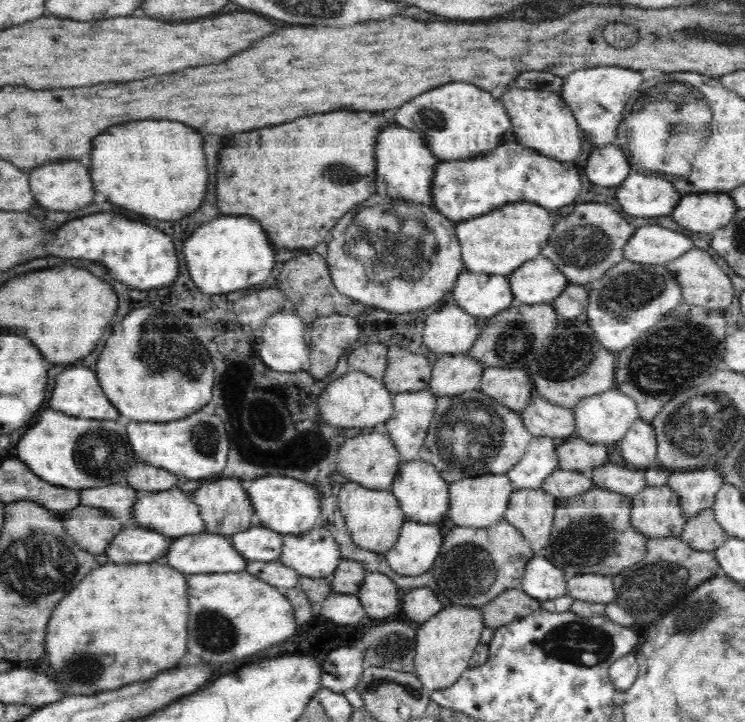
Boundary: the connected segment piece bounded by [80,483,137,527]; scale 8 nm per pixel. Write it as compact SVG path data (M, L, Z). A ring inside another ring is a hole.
M114 484L106 488L81 489L80 504L109 512L125 526L133 522L132 508L136 504L137 490L129 484Z

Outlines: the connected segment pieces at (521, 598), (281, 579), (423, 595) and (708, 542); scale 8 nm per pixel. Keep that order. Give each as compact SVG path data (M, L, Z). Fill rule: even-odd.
M508 589L480 607L480 612L484 616L485 627L495 631L516 620L524 619L539 608L540 601L526 595L522 589Z
M279 560L269 563L248 562L246 571L282 590L295 588L298 578L300 578L296 571L282 564Z
M428 587L411 588L401 593L404 614L416 623L426 623L443 609L445 601Z
M712 507L687 519L680 538L697 551L714 552L729 539L729 534L716 522Z

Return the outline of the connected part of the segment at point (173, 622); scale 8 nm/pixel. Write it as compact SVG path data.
M112 563L92 570L52 610L45 642L54 681L68 694L92 696L172 668L188 652L186 588L185 574L170 565Z

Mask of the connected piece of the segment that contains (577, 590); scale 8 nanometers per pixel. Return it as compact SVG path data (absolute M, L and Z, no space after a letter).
M599 574L570 575L567 594L575 600L591 603L612 603L616 598L615 576Z

